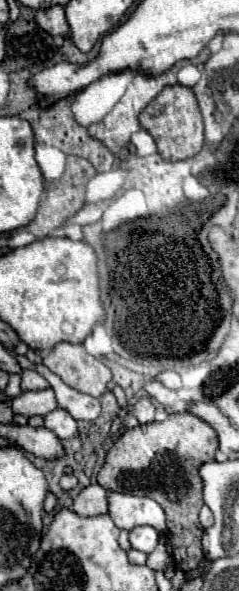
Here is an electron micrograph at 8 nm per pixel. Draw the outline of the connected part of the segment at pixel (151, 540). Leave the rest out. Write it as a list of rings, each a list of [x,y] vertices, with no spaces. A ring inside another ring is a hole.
[[[134,527],[130,531],[130,543],[134,549],[142,551],[142,553],[152,553],[154,547],[158,545],[158,531],[154,527]]]

